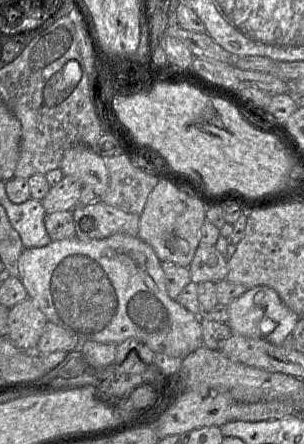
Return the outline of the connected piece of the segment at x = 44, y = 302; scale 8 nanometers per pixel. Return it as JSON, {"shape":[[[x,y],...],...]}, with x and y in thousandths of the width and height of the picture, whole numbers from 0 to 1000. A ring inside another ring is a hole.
{"shape":[[[375,527],[339,538],[296,543],[276,543],[247,532],[237,536],[168,543],[145,556],[79,559],[63,579],[63,608],[66,628],[92,660],[92,669],[122,685],[161,725],[171,725],[211,739],[230,752],[247,755],[263,775],[286,768],[313,768],[339,775],[395,775],[421,761],[451,761],[470,766],[507,795],[539,795],[582,806],[602,806],[668,777],[658,714],[638,709],[579,676],[559,671],[546,651],[533,590],[516,579],[500,556],[454,532]]]}

